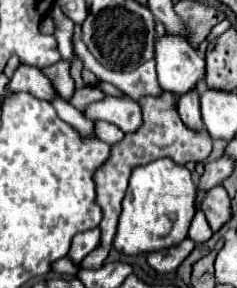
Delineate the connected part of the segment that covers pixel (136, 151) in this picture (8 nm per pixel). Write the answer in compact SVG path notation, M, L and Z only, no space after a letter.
M164 93L162 97L142 97L140 107L142 107L142 113L144 113L144 125L136 133L126 135L124 141L114 145L112 157L94 175L96 191L98 191L98 203L100 203L100 207L104 207L104 219L100 223L102 241L92 253L88 253L82 259L82 263L80 263L82 269L100 269L104 265L106 257L108 257L108 251L112 247L116 233L116 225L118 225L120 203L122 203L126 187L128 187L130 171L134 171L138 165L148 165L148 163L162 159L162 157L170 157L174 163L180 163L180 165L184 165L188 161L198 163L198 161L204 161L212 151L212 141L208 137L208 131L204 131L204 129L202 131L190 131L190 129L184 127L184 123L180 121L180 115L176 111L176 99L174 99L172 93Z

